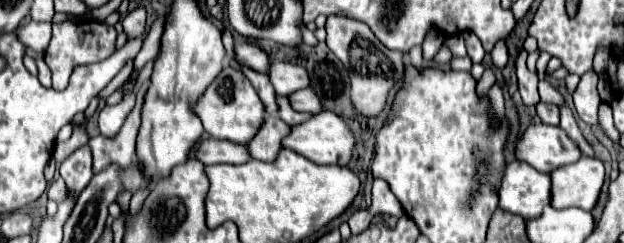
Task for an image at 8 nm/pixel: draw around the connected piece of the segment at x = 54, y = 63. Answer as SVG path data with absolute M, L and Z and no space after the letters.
M84 20L84 22L60 22L52 24L52 40L50 46L44 52L44 60L48 68L52 70L52 88L64 90L68 86L72 70L79 65L100 62L108 58L114 52L116 42L116 30L112 26L106 26L96 20Z

